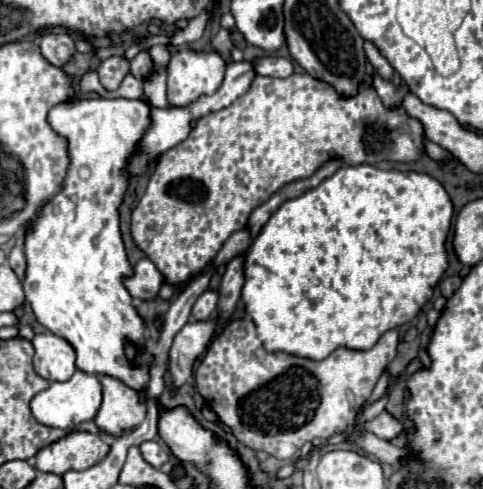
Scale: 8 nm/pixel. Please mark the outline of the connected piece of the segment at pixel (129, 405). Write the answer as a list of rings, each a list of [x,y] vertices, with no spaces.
[[[101,377],[103,403],[93,419],[101,433],[107,437],[121,437],[123,433],[139,427],[145,419],[145,403],[139,403],[137,391],[129,389],[115,377]]]

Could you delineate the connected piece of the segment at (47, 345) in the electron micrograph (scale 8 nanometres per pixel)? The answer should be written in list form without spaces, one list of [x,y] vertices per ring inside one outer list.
[[[53,333],[35,335],[33,347],[33,367],[43,379],[67,381],[75,373],[75,351],[63,337],[57,337]]]

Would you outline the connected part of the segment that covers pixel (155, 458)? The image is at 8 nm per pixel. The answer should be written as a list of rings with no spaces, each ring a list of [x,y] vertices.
[[[155,439],[141,443],[139,449],[141,449],[143,459],[145,459],[147,463],[151,463],[155,469],[159,469],[159,467],[169,459],[169,451],[167,451],[167,447],[165,447],[163,443],[155,441]]]

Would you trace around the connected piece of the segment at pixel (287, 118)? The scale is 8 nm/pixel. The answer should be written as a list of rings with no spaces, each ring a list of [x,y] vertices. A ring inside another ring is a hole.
[[[293,73],[285,79],[257,75],[243,97],[221,111],[213,111],[213,115],[201,117],[185,141],[161,155],[145,195],[133,209],[131,233],[137,247],[157,265],[167,283],[185,283],[217,255],[231,233],[247,225],[249,213],[283,185],[311,177],[331,159],[341,159],[349,165],[417,161],[423,157],[423,141],[421,123],[409,117],[401,105],[383,105],[373,85],[361,83],[357,99],[341,99],[329,83],[321,83],[321,79],[313,79],[307,73]]]

